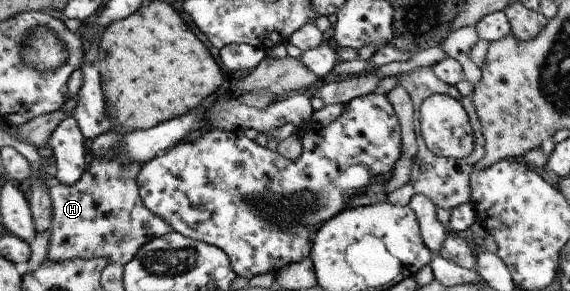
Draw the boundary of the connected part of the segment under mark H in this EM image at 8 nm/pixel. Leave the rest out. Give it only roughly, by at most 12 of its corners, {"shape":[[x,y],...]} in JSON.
{"shape":[[90,143],[76,184],[47,175],[47,261],[129,263],[172,225],[141,201],[145,163]]}

